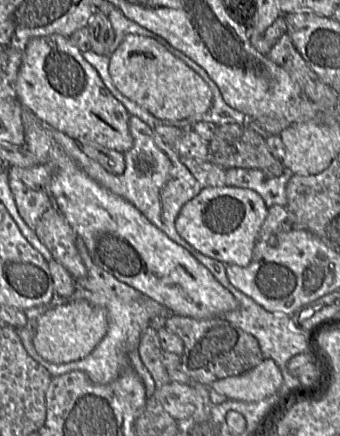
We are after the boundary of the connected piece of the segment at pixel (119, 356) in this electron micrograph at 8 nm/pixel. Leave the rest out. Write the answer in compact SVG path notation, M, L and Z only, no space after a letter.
M77 285L75 292L73 293L71 298L86 300L92 305L105 308L107 311L107 332L101 342L89 355L87 355L83 359L63 364L54 364L45 361L37 354L33 346L30 335L30 322L25 328L18 329L21 331L23 344L29 355L31 355L39 364L45 367L52 377L57 377L72 371L82 371L93 383L98 385L107 385L116 380L122 374L129 363L128 337L132 324L130 313L130 308L132 307L132 305L125 304L118 299L106 299L93 291L87 290L83 287L77 287Z

